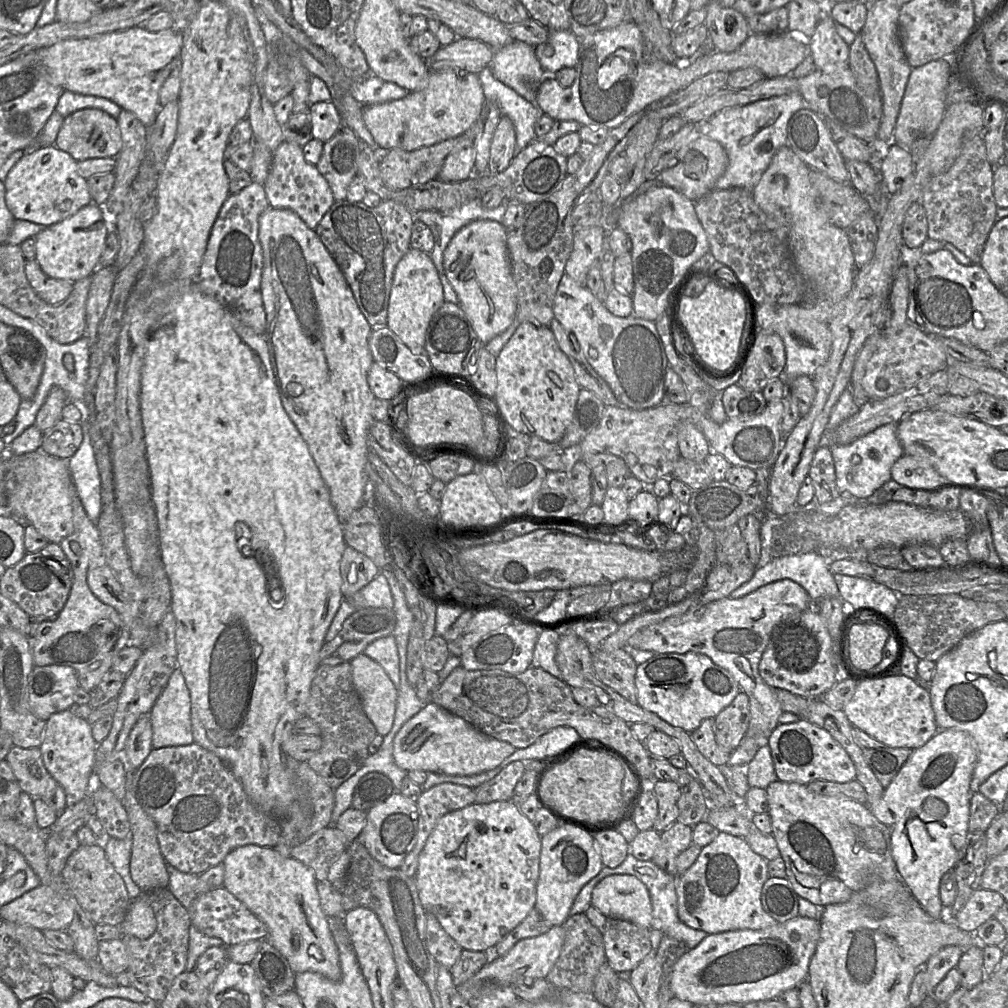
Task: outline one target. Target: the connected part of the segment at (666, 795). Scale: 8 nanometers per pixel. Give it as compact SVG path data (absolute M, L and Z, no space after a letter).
M653 780L648 785L652 788L658 801L658 817L653 829L662 833L678 819L678 800L682 787L672 781L660 780Z

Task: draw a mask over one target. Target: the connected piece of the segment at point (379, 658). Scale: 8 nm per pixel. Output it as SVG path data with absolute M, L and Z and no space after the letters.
M393 635L376 639L365 648L363 653L384 669L395 688L400 687L399 655Z

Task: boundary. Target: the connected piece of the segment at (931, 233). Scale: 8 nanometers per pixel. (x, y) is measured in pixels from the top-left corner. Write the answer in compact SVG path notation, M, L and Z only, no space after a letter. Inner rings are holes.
M983 135L969 141L946 172L935 176L925 186L921 203L926 213L928 238L951 243L972 263L981 254L983 243L998 220L993 196L994 167L988 162Z

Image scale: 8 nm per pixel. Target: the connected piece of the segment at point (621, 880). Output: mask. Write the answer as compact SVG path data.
M611 875L592 891L591 906L608 918L652 929L652 903L647 887L632 875Z

